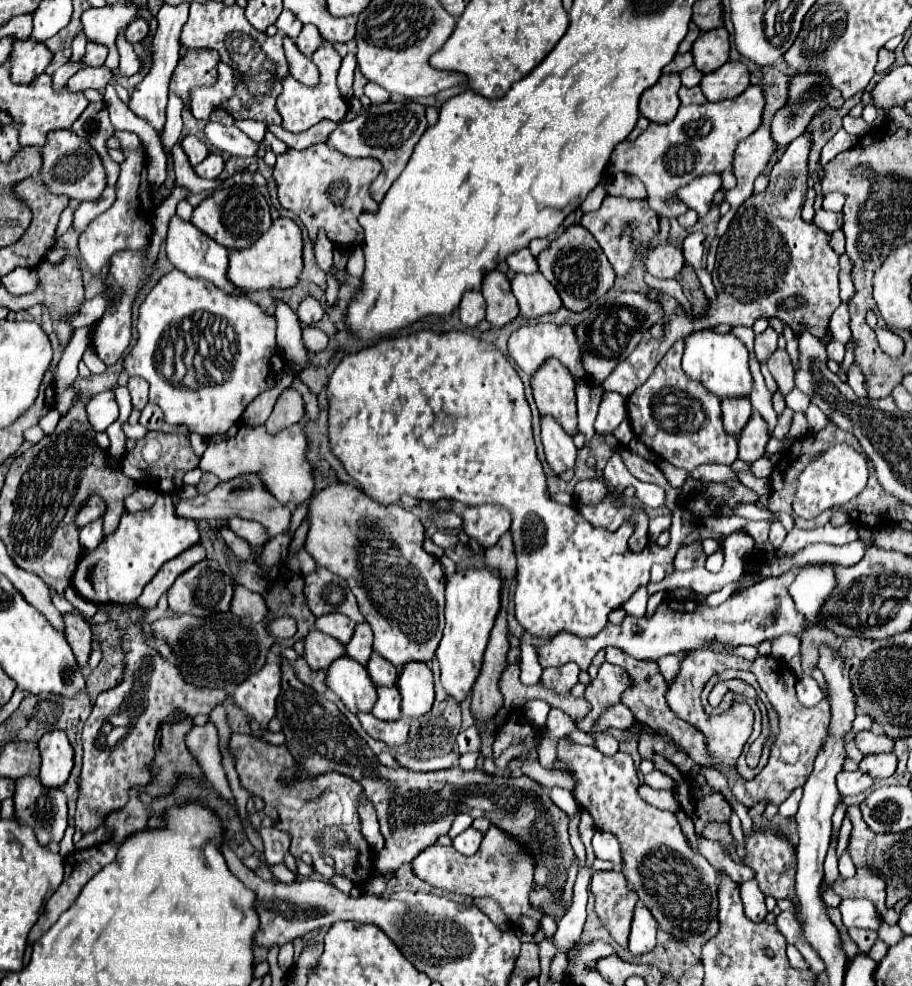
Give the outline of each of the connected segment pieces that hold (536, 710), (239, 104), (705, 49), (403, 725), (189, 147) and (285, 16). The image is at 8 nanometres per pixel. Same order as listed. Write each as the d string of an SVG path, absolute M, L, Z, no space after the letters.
M534 699L528 705L524 705L524 711L528 713L528 721L532 721L536 725L544 725L546 723L546 717L548 717L550 709L552 707L542 699Z
M248 87L236 89L234 97L224 103L224 107L234 115L234 119L256 119L268 125L282 125L282 117L274 107L274 99L270 95L266 95L264 99L256 99L256 95L248 91Z
M726 27L704 31L700 33L700 37L692 47L694 65L702 73L712 73L714 69L722 67L728 61L728 49L730 49L730 39Z
M358 713L358 719L370 737L384 741L390 747L398 747L398 745L404 745L408 741L408 727L410 725L406 719L380 721L372 713Z
M194 135L184 137L184 139L180 141L180 145L182 145L182 149L184 149L184 153L188 155L188 159L190 159L192 165L198 165L198 163L208 155L208 147L206 147L198 137L194 137Z
M284 9L284 11L280 13L278 21L276 21L276 27L278 27L284 35L288 35L288 37L292 37L292 39L296 39L296 37L298 37L298 33L300 33L300 29L302 29L302 21L300 21L292 11Z

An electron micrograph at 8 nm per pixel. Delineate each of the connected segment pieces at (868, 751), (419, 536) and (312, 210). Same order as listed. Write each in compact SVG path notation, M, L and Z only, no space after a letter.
M860 731L856 737L856 747L864 753L864 755L872 755L872 753L890 753L894 749L894 741L886 735L876 735L872 731Z
M332 483L308 499L308 533L304 549L320 567L344 577L358 599L360 611L374 631L374 651L396 669L408 661L430 661L444 629L446 575L440 561L424 549L424 527L420 519L400 505L380 505L350 483Z
M316 143L302 151L286 149L286 153L278 155L274 179L278 181L280 205L302 219L312 241L316 239L316 229L322 227L334 245L350 249L362 245L364 237L362 227L358 225L358 215L362 211L378 209L378 203L370 195L370 183L380 175L380 171L382 165L378 159L350 159L332 149L328 143Z

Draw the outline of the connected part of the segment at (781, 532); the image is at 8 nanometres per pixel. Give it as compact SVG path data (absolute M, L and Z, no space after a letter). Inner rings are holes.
M774 521L772 527L770 527L770 537L768 537L768 541L774 545L774 549L778 549L784 539L786 539L786 529L782 527L780 521Z

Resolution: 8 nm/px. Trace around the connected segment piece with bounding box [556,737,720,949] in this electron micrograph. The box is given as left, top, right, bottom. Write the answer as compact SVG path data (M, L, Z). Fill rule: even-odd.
M570 737L556 741L556 753L558 761L566 765L566 771L574 779L572 795L594 817L596 829L608 831L620 841L622 873L658 921L658 929L694 949L706 945L720 929L717 918L710 922L710 901L718 901L716 871L704 855L690 847L674 813L654 809L638 797L640 779L632 757L619 751L608 759L598 747L580 745ZM674 887L692 887L688 901L684 893L674 893Z

